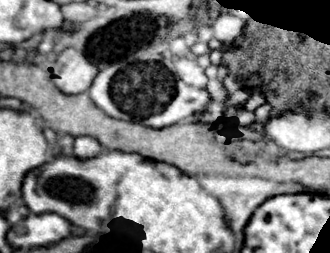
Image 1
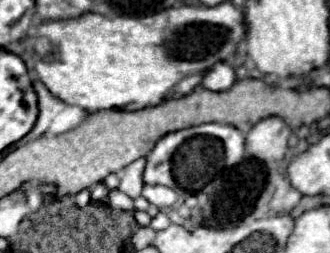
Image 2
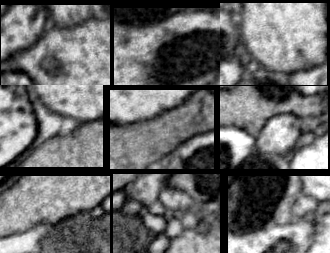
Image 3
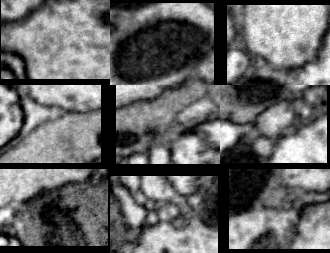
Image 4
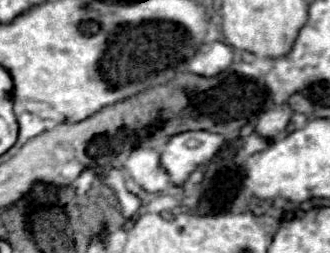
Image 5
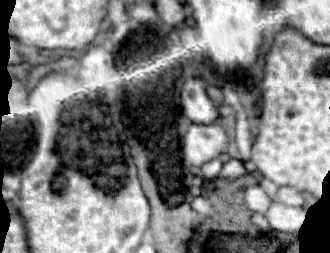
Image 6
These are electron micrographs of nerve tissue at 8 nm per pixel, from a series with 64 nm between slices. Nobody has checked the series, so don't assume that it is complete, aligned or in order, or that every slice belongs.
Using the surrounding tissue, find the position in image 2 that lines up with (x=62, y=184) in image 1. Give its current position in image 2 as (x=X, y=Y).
(x=221, y=40)

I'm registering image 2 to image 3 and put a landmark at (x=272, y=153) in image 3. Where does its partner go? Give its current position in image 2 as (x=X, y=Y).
(x=263, y=152)

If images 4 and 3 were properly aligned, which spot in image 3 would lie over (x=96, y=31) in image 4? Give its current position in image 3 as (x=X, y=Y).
(x=102, y=50)

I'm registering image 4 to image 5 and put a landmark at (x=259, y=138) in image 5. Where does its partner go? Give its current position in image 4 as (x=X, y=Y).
(x=267, y=128)

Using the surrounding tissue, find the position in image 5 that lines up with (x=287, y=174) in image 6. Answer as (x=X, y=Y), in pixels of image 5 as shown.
(x=136, y=252)

